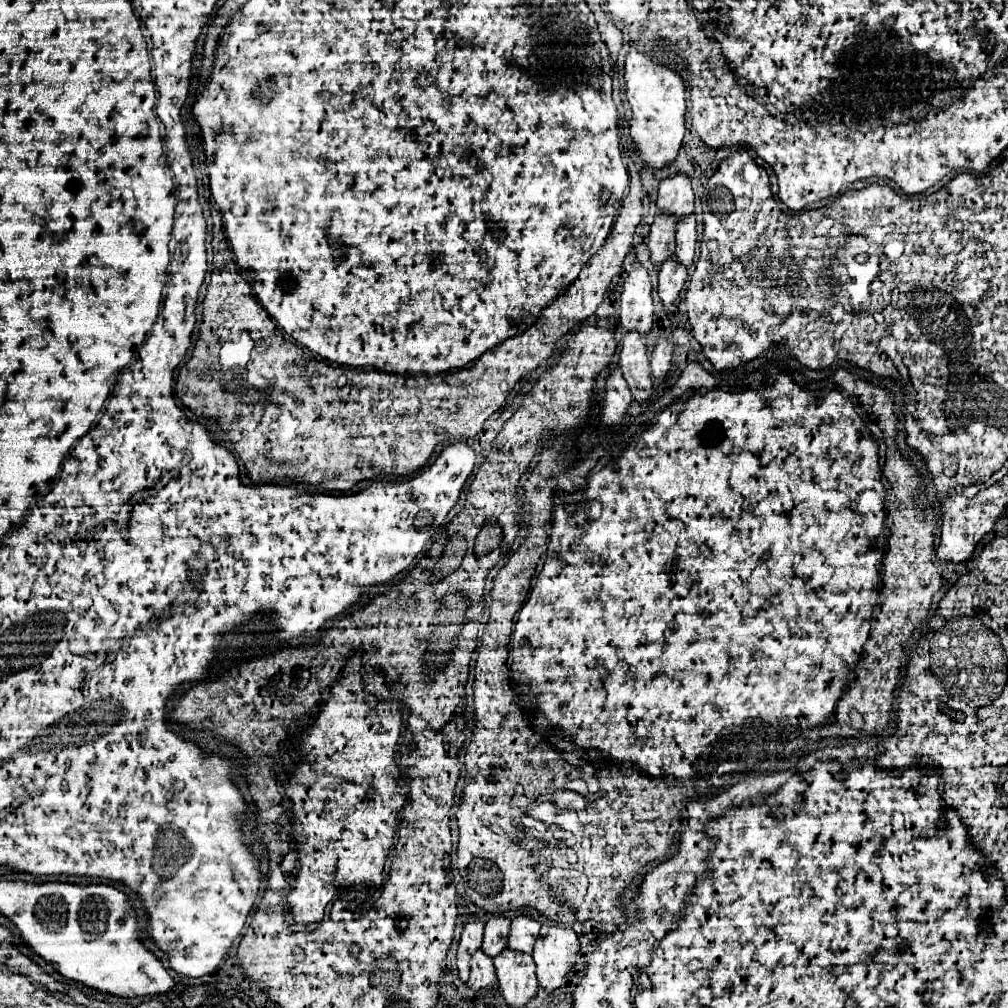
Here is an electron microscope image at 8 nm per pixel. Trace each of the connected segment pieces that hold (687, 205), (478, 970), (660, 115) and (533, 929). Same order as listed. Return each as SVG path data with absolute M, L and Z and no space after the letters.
M676 174L672 178L662 180L658 200L656 200L660 214L672 214L676 220L694 212L694 194L690 186L690 178L684 174Z
M474 952L472 956L472 968L470 968L470 980L468 986L474 992L482 992L482 990L498 990L498 978L496 978L496 970L492 964L490 956L484 956L484 952Z
M634 46L626 56L624 68L626 68L624 80L628 88L628 102L632 108L630 138L648 168L660 170L664 166L670 166L678 156L684 136L684 112L686 112L684 80L678 72L658 62L652 62L646 54L640 54Z
M518 916L512 920L508 946L510 950L532 954L532 948L538 936L540 936L540 922L530 916Z

